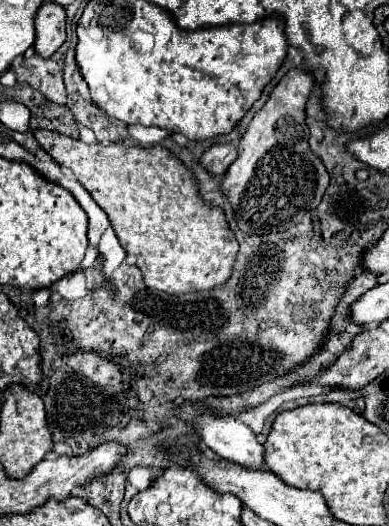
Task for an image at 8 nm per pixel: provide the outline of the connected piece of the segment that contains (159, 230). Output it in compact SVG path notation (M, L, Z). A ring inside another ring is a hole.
M45 129L33 131L33 135L37 143L53 157L53 161L73 171L77 181L85 185L85 189L95 199L95 203L107 213L121 247L127 251L127 255L135 255L137 259L135 265L143 271L143 279L147 287L177 295L177 293L213 289L223 285L231 277L233 261L239 253L239 243L233 231L229 229L223 211L219 207L207 207L203 203L191 173L165 147L161 145L127 147L121 141L111 145L101 145L101 143L87 145L79 139Z

